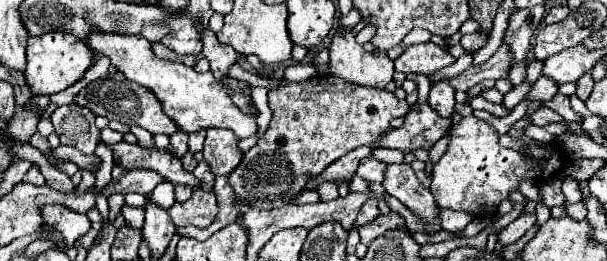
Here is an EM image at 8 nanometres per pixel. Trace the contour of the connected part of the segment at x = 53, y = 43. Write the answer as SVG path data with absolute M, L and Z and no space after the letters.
M46 33L40 37L30 37L28 47L26 47L26 69L24 77L28 87L32 89L34 95L54 95L70 85L74 85L86 69L92 65L92 51L88 49L86 43L72 35L64 33Z

